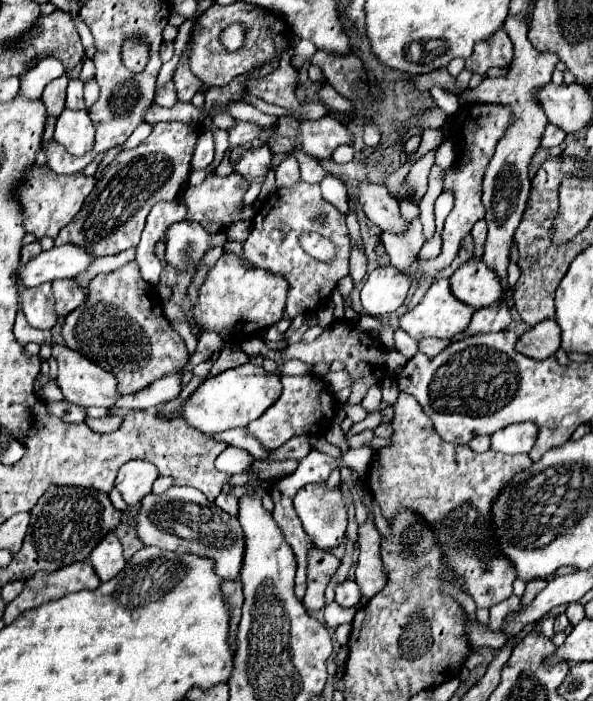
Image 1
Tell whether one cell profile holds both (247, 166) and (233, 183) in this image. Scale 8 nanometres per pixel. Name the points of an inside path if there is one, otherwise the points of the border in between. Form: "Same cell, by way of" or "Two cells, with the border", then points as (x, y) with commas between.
Two cells, with the border (234, 172), (238, 172), (238, 174), (241, 174), (248, 181), (249, 188), (246, 192), (246, 195), (244, 196), (243, 203), (247, 207), (252, 206)

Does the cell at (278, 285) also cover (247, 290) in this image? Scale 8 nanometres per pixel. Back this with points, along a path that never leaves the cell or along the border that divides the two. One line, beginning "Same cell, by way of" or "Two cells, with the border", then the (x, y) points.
Same cell, by way of (279, 282)

